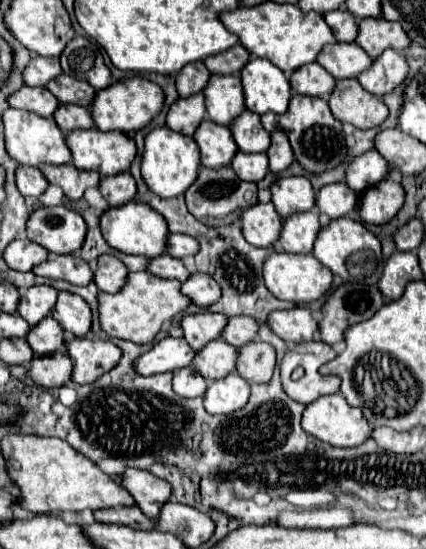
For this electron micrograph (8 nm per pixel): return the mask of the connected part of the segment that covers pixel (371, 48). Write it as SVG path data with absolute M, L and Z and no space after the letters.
M383 16L377 18L361 18L359 34L355 40L371 58L377 58L383 50L393 48L403 52L409 46L409 36L397 22L389 22Z

